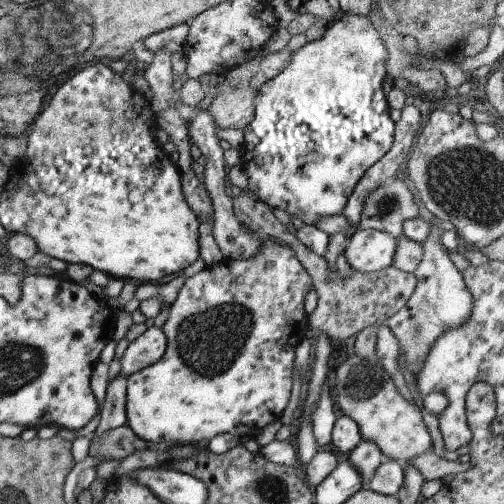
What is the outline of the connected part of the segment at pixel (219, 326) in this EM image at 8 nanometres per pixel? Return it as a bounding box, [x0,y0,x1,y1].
[125,235,311,445]

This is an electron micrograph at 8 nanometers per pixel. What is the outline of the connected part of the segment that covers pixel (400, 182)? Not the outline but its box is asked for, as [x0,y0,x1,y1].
[358,173,419,237]

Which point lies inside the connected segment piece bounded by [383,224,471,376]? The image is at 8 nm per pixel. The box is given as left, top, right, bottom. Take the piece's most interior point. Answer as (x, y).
(439, 300)

